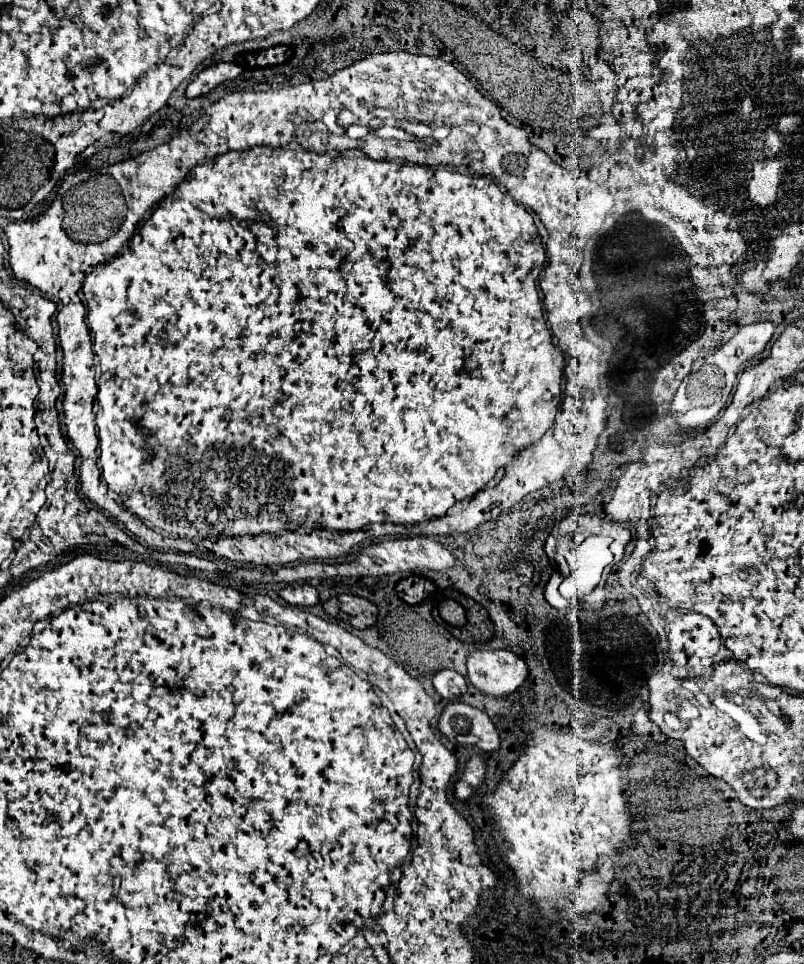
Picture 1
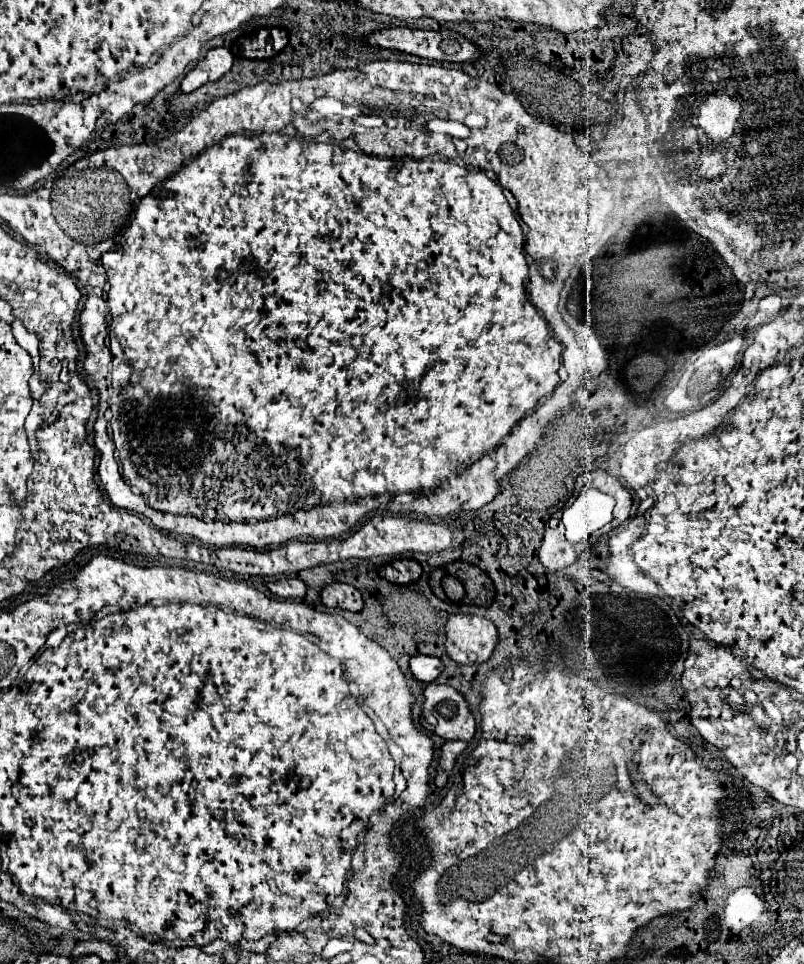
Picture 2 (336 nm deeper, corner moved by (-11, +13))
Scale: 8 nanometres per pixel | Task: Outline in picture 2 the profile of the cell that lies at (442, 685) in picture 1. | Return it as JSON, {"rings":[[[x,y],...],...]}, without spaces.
{"rings":[[[416,655],[416,657],[410,657],[408,661],[410,665],[410,673],[416,681],[422,681],[422,683],[432,683],[440,671],[442,671],[442,663],[440,659],[436,657],[428,657],[428,655]]]}

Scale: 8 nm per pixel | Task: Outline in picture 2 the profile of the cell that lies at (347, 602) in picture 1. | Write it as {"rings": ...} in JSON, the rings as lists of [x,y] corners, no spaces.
{"rings":[[[330,583],[320,591],[320,599],[326,607],[338,607],[346,611],[360,611],[364,601],[358,589],[346,583]]]}

